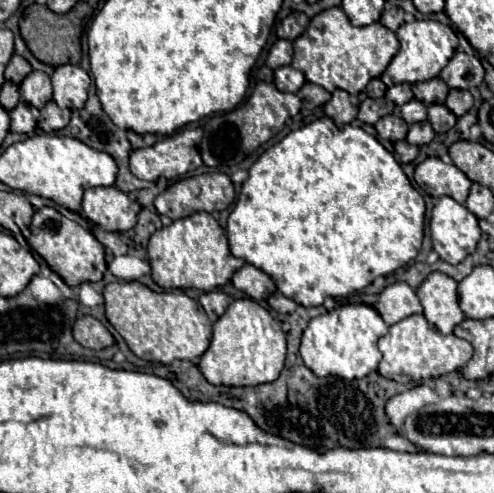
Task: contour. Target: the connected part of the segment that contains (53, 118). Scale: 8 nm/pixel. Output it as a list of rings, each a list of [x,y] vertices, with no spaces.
[[[50,100],[42,110],[40,110],[40,119],[38,127],[45,132],[55,132],[66,127],[70,122],[70,114],[64,114],[54,100]]]

